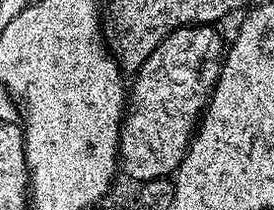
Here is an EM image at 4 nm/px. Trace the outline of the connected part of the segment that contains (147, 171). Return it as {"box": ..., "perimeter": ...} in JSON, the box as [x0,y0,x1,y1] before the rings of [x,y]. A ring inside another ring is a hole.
{"box":[117,24,226,182],"perimeter":[[[190,24],[188,28],[180,28],[163,42],[143,62],[143,66],[131,80],[131,91],[127,96],[125,118],[121,121],[121,141],[117,147],[119,168],[136,182],[147,180],[164,180],[172,177],[183,162],[185,151],[195,135],[195,129],[213,95],[213,88],[221,76],[223,53],[226,41],[221,41],[218,29],[212,24]]]}

